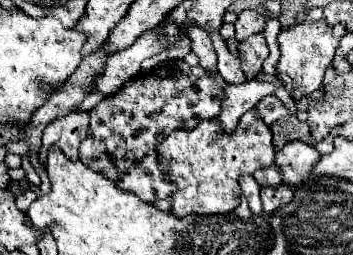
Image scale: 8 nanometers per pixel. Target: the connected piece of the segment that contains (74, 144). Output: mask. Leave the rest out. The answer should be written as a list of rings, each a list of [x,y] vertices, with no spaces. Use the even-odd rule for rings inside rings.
[[[78,111],[68,117],[54,119],[44,129],[44,135],[42,135],[42,149],[38,153],[40,163],[44,165],[44,157],[46,157],[46,151],[50,145],[58,145],[68,159],[76,161],[78,147],[80,147],[82,139],[86,137],[86,129],[88,129],[88,111]]]

